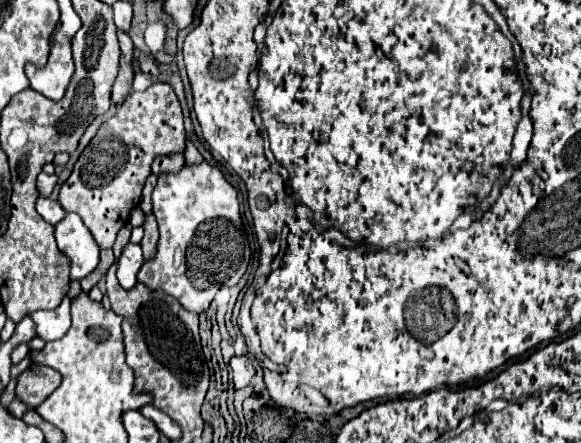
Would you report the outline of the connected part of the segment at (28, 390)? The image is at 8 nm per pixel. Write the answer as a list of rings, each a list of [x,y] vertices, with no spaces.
[[[33,364],[17,376],[17,400],[35,410],[61,386],[61,380],[63,376],[57,370],[43,364]]]

